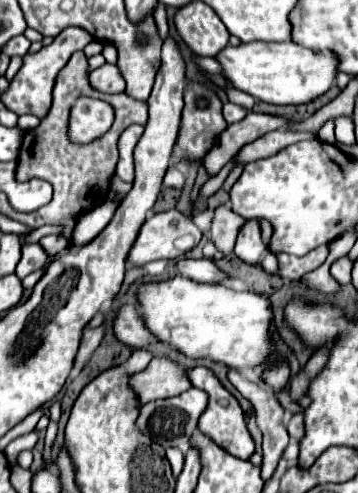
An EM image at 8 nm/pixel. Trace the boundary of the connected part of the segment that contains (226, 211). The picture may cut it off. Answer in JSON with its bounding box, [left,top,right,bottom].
[211,204,247,254]

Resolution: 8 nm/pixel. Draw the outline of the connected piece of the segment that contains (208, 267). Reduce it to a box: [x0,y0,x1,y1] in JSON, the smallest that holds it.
[175,258,225,282]

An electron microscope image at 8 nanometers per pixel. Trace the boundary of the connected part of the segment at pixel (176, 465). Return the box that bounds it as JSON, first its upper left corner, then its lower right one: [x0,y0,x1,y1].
[167,448,183,476]

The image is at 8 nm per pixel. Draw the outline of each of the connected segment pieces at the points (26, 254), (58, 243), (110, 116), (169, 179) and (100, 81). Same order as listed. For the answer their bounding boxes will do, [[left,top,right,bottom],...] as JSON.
[[17,244,49,280],[39,236,69,258],[69,98,115,144],[163,166,183,188],[91,64,125,94]]

